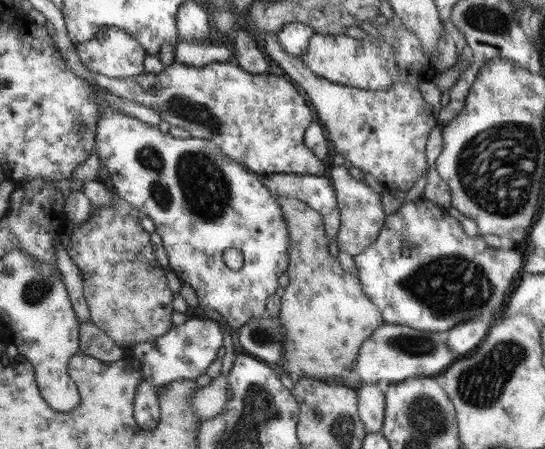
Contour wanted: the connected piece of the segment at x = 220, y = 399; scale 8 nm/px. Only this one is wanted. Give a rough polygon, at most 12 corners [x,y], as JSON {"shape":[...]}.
{"shape":[[220,375],[189,399],[203,419],[225,410],[228,379]]}

